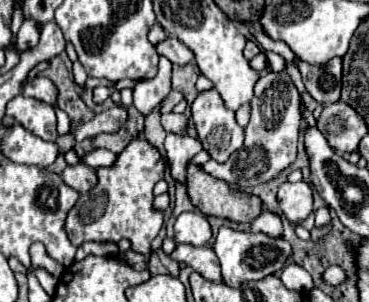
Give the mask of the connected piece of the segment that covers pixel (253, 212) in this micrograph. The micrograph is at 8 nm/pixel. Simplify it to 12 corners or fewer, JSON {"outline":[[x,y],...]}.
{"outline":[[190,165],[186,189],[204,215],[250,223],[262,201]]}

